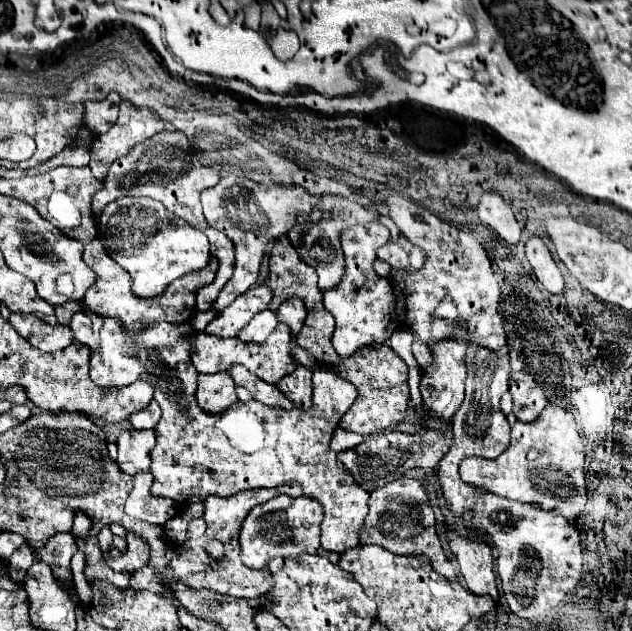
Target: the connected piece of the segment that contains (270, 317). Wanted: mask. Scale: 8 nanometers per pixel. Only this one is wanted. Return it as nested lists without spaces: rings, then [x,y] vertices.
[[[261,311],[261,313],[257,313],[249,321],[247,327],[243,327],[237,333],[237,337],[241,341],[249,341],[249,343],[251,341],[265,341],[271,335],[271,331],[273,331],[275,325],[277,325],[277,315],[273,311]]]

